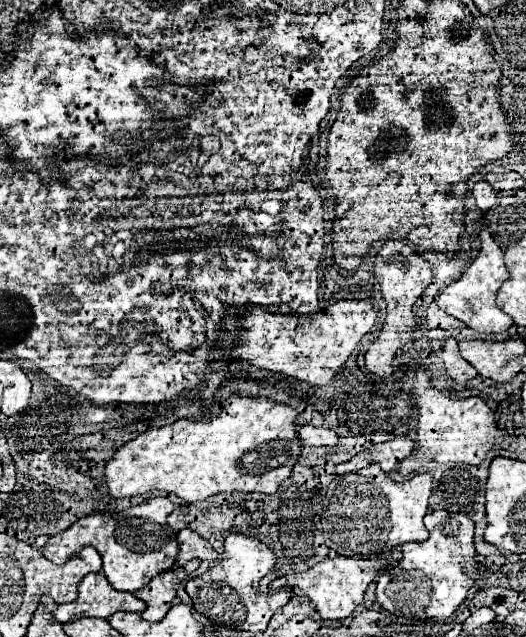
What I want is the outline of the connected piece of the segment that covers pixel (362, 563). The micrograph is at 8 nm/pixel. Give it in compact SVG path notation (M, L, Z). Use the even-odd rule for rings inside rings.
M337 556L337 558L325 558L323 562L315 564L307 572L289 574L287 584L301 590L305 596L309 596L323 620L341 620L353 614L355 606L361 604L367 586L375 580L375 576L383 568L385 568L385 562L369 562L369 560Z

